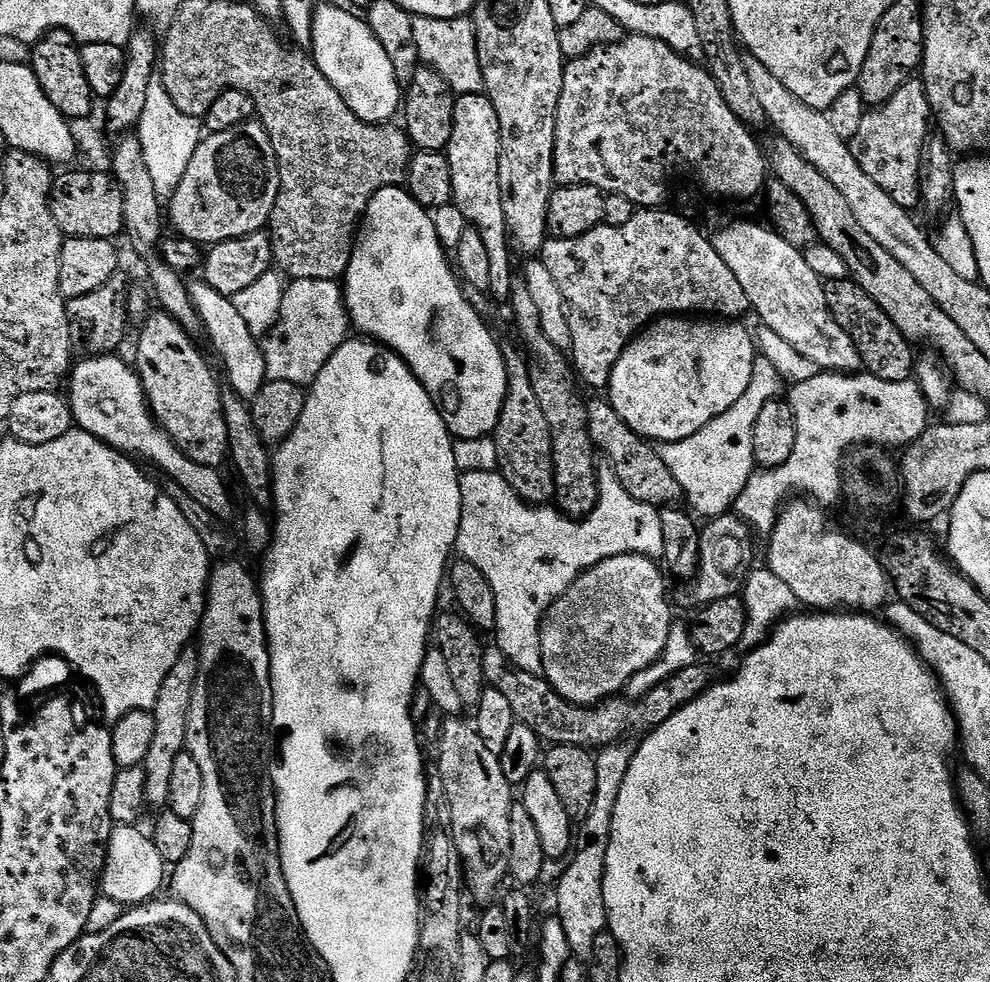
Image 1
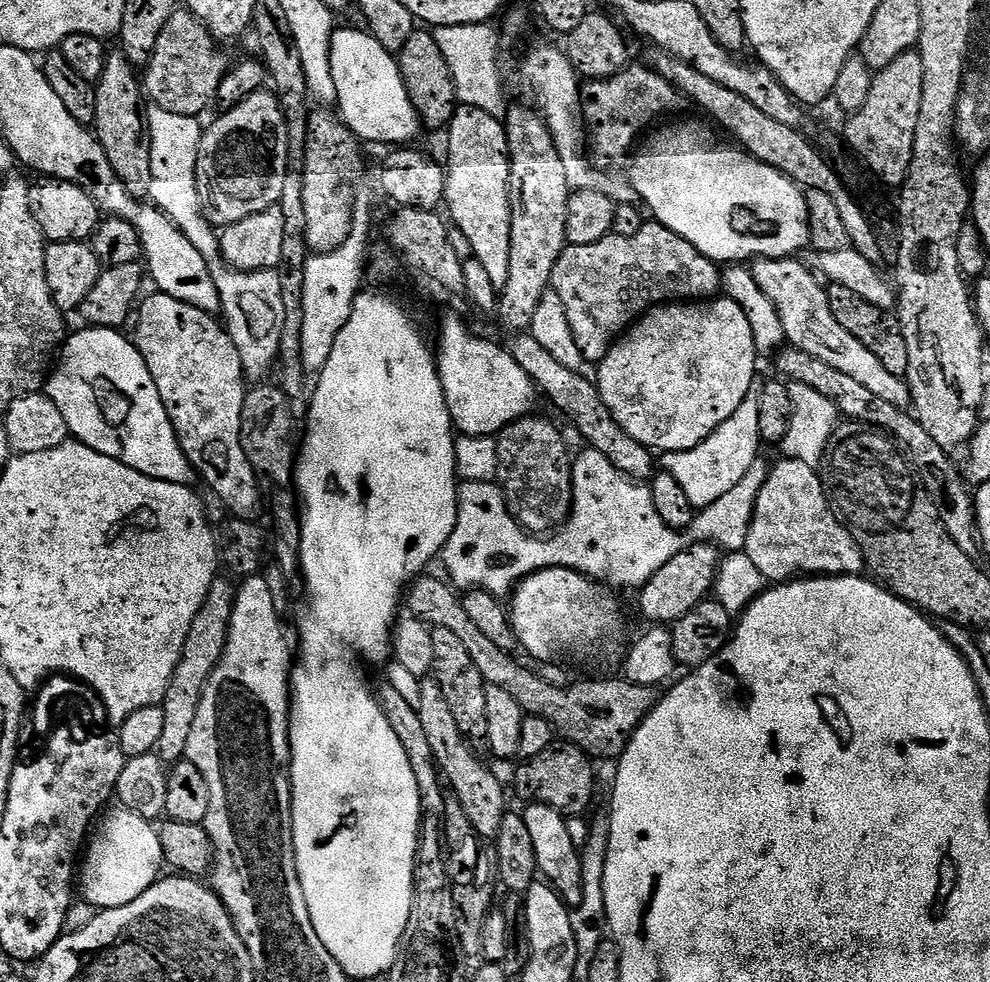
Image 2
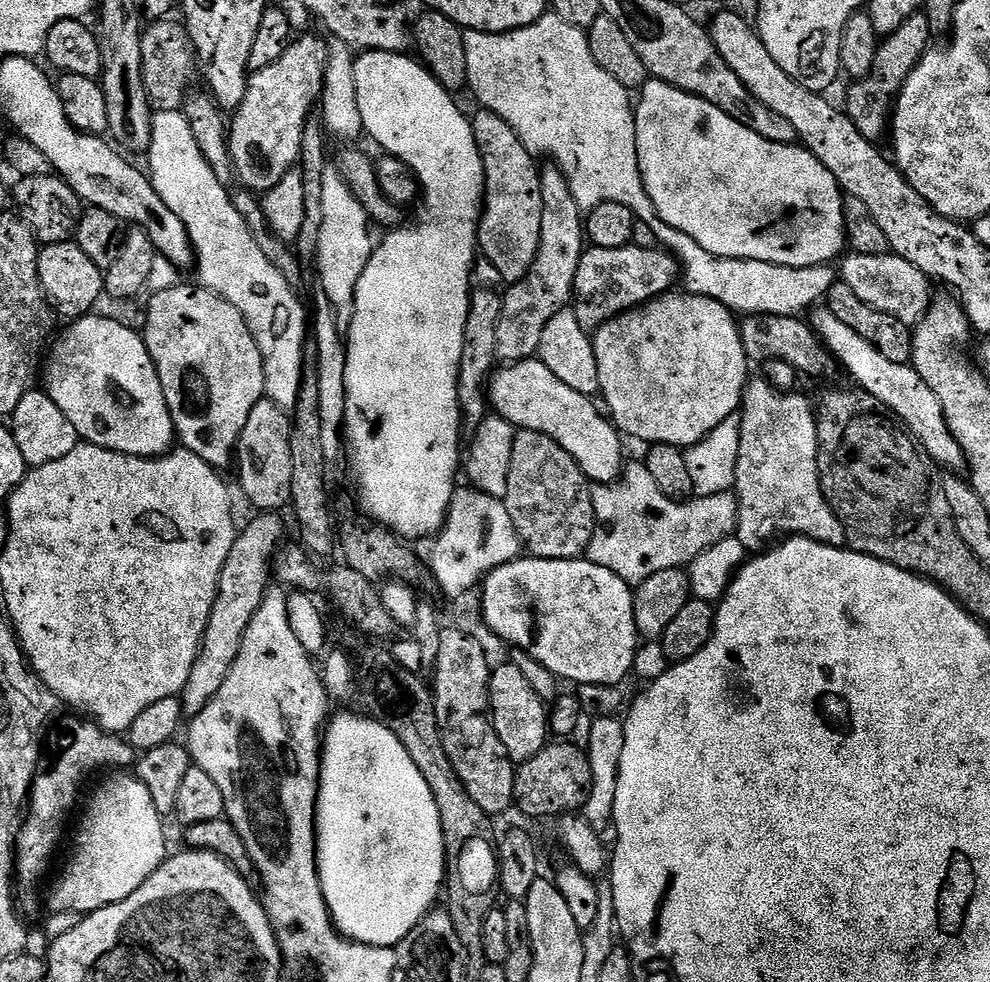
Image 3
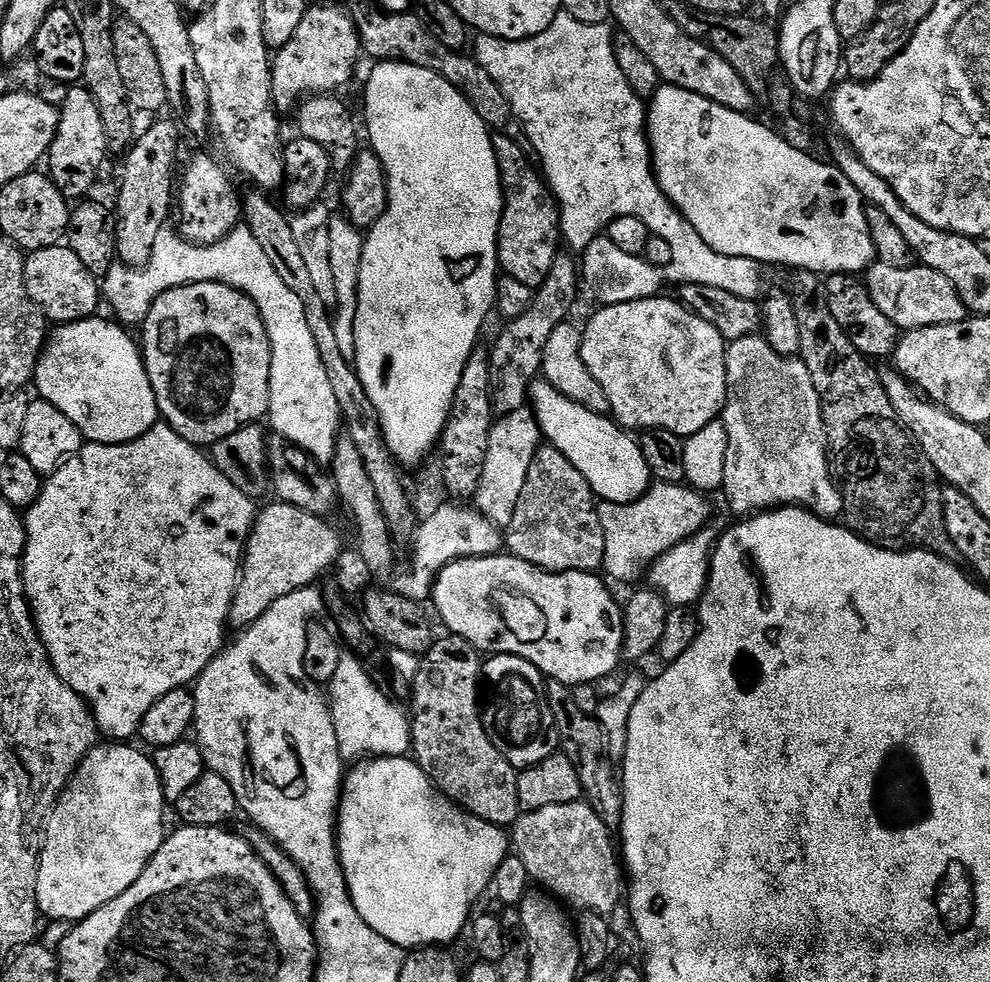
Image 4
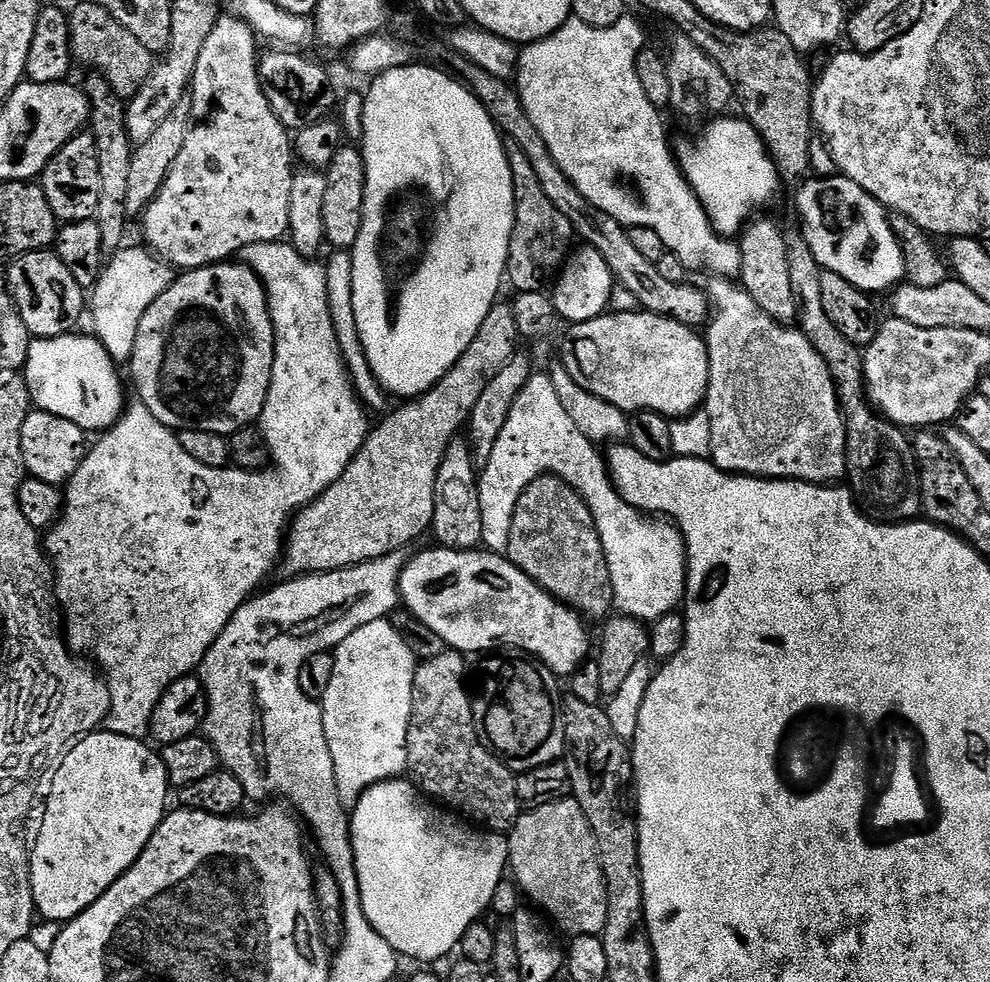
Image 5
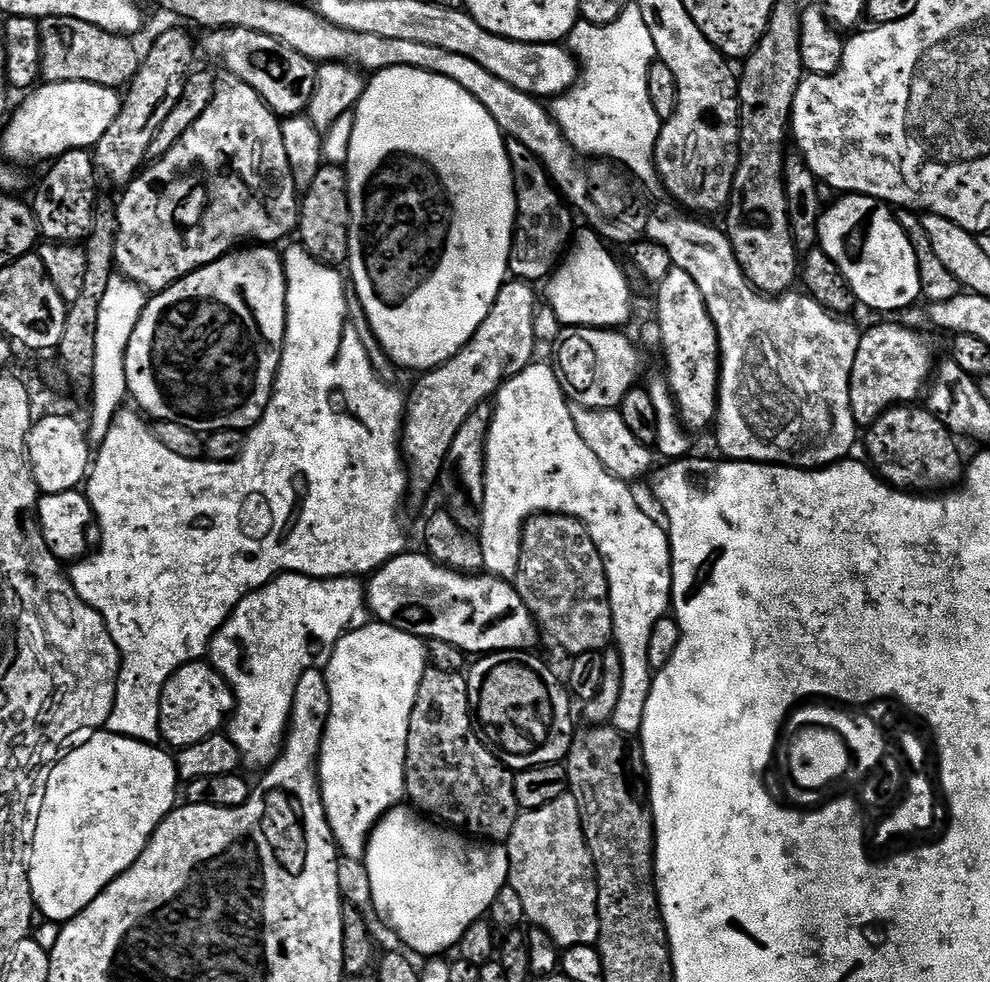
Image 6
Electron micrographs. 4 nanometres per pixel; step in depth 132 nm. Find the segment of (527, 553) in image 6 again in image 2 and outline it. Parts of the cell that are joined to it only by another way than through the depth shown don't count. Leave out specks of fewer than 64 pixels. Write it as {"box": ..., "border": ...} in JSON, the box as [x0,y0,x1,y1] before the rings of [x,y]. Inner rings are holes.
{"box":[495,414,572,534],"border":[[[529,414],[513,424],[507,424],[495,437],[498,446],[498,487],[504,494],[508,513],[526,532],[548,534],[559,529],[569,519],[572,511],[572,462],[568,448],[564,445],[564,436],[548,420],[537,414]]]}

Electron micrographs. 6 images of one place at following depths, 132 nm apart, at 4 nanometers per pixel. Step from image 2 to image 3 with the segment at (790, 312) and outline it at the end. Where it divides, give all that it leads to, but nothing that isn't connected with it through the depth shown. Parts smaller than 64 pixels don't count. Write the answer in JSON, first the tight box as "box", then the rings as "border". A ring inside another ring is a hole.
{"box":[810,310,963,468],"border":[[[827,310],[813,311],[810,323],[817,336],[820,337],[825,348],[836,357],[837,361],[853,376],[855,383],[869,392],[893,417],[899,418],[906,425],[909,435],[919,444],[925,455],[950,468],[963,465],[963,452],[955,438],[945,424],[945,415],[942,414],[941,403],[930,386],[922,382],[915,368],[908,364],[895,364],[890,358],[882,358],[874,346],[870,346],[861,336],[854,334],[850,326],[842,326],[838,318]]]}

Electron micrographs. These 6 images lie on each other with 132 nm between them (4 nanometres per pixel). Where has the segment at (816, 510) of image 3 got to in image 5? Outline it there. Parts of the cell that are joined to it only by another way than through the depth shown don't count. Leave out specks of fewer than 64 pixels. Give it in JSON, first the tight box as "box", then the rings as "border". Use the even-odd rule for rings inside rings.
{"box":[706,278,848,485],"border":[[[712,278],[706,284],[708,299],[714,305],[714,311],[710,316],[710,323],[706,328],[706,343],[708,346],[708,394],[706,397],[706,411],[710,418],[710,438],[712,450],[710,459],[724,472],[730,472],[738,476],[759,476],[773,480],[801,480],[803,484],[827,485],[845,475],[848,470],[848,439],[846,438],[846,426],[844,425],[844,410],[840,406],[840,400],[836,397],[836,383],[832,381],[830,370],[826,366],[824,356],[814,350],[814,346],[805,337],[803,332],[792,326],[785,326],[774,322],[774,318],[767,316],[761,308],[750,298],[750,294],[743,287],[737,286],[728,278]]]}

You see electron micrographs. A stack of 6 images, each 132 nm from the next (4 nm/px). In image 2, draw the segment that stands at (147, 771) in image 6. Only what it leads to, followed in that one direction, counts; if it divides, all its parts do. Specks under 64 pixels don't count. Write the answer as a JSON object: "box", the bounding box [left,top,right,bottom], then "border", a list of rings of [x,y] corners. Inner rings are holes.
{"box":[78,806,165,910],"border":[[[123,806],[114,808],[99,821],[100,829],[98,824],[83,853],[82,871],[78,876],[79,891],[80,888],[84,891],[83,903],[91,904],[96,910],[117,908],[134,902],[134,898],[141,896],[151,884],[156,883],[161,875],[160,866],[165,863],[160,833],[153,821]]]}

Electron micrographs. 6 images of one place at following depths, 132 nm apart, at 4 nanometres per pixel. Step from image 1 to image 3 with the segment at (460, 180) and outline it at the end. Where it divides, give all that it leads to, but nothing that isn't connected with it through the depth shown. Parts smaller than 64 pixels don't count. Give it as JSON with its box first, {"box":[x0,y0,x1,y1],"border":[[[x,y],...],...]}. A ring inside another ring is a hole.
{"box":[471,110,542,286],"border":[[[487,110],[477,111],[477,116],[471,117],[472,133],[484,163],[484,206],[480,214],[480,227],[478,229],[478,248],[486,259],[494,264],[501,275],[503,283],[511,286],[518,283],[534,266],[534,258],[538,254],[540,234],[542,228],[542,188],[540,186],[541,169],[536,168],[537,157],[522,146],[522,142],[508,127],[502,118]]]}

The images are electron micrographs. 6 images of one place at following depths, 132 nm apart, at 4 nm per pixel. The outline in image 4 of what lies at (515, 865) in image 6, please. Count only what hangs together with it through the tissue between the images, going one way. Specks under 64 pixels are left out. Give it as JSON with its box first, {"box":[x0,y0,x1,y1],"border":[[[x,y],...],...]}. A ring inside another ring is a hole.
{"box":[514,802,626,917],"border":[[[586,802],[546,806],[542,810],[524,812],[514,825],[514,852],[526,862],[526,870],[541,889],[547,890],[569,909],[580,908],[581,913],[596,912],[611,917],[612,911],[622,904],[622,889],[626,880],[622,875],[622,860],[618,848],[612,845],[613,833],[598,818],[598,814]]]}

